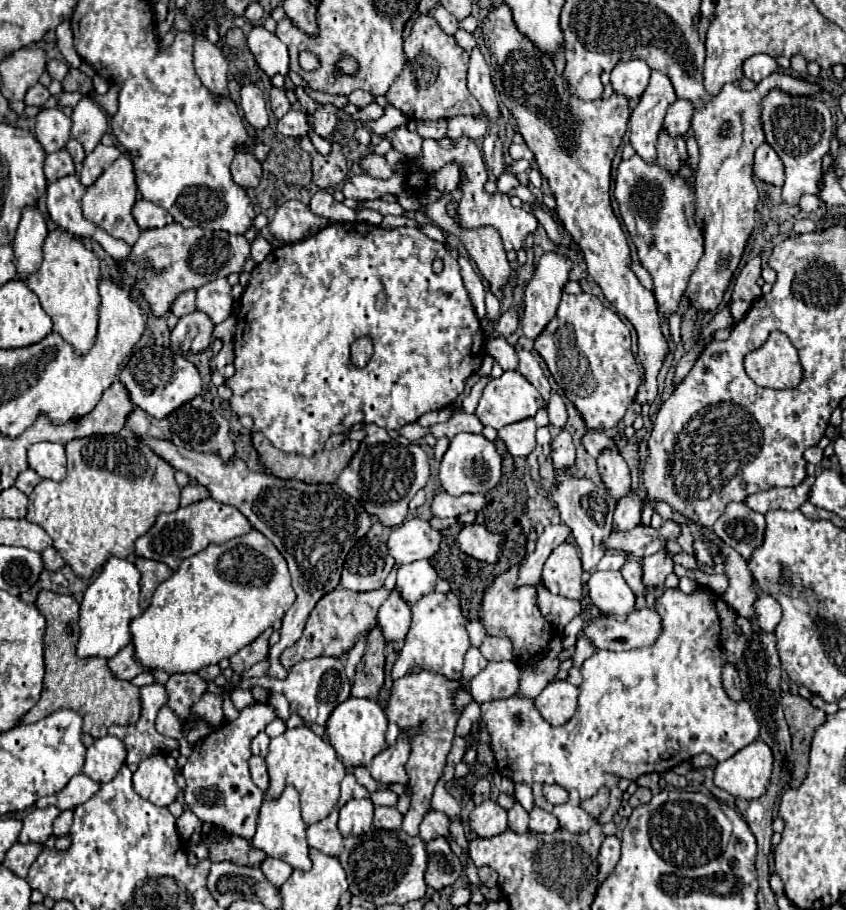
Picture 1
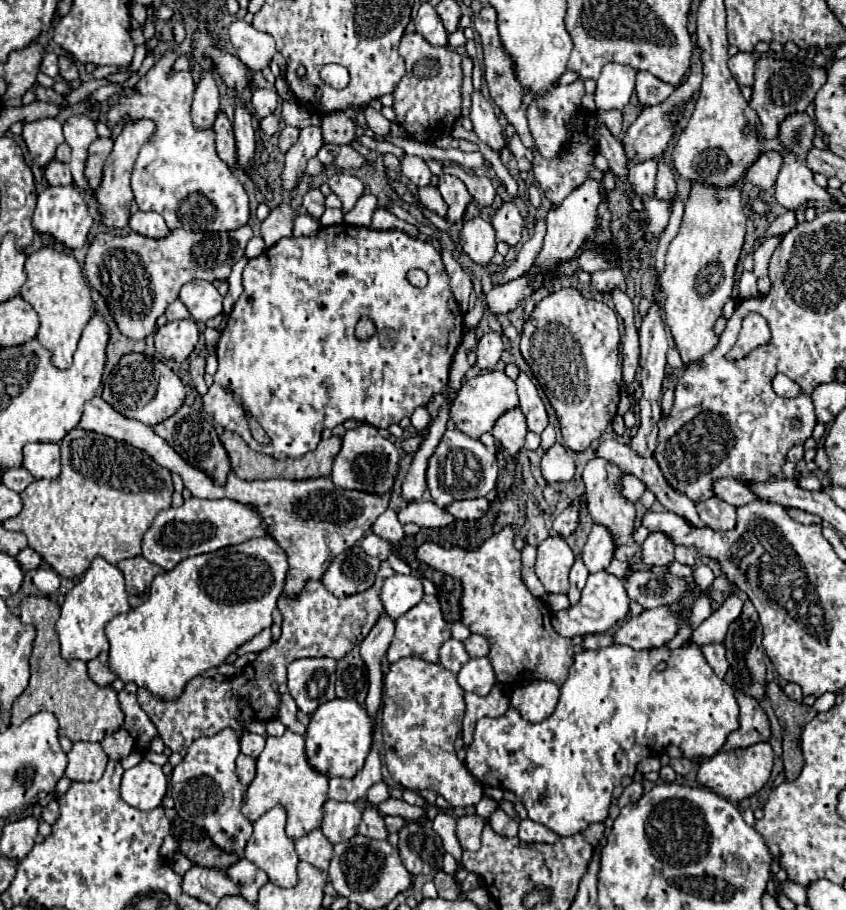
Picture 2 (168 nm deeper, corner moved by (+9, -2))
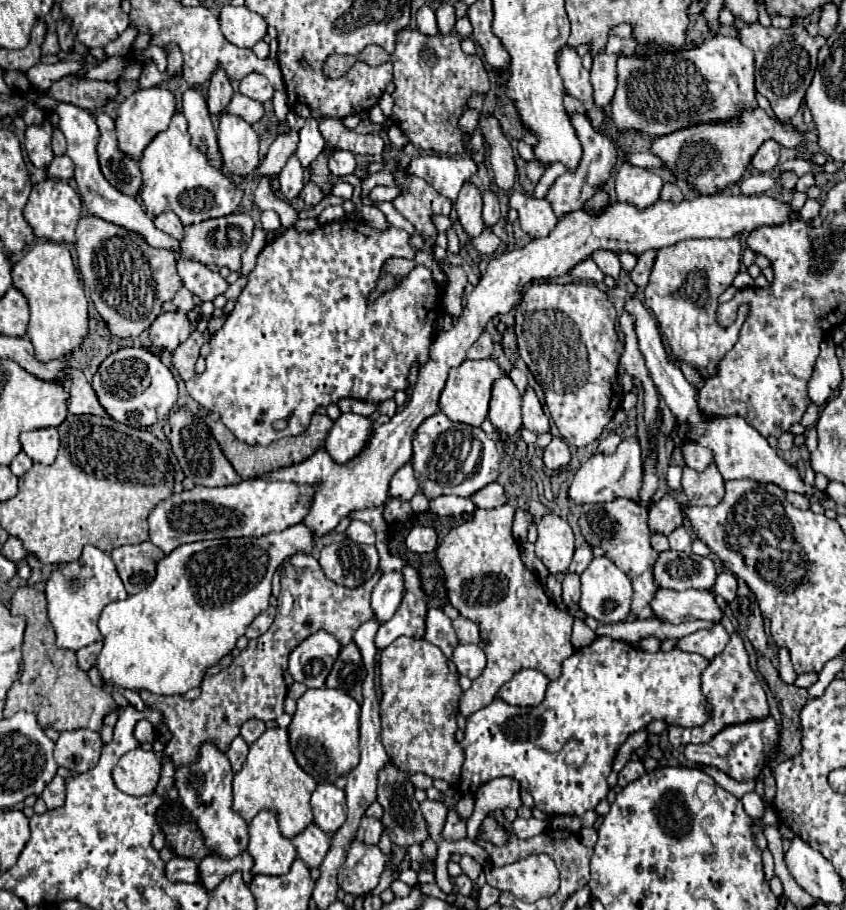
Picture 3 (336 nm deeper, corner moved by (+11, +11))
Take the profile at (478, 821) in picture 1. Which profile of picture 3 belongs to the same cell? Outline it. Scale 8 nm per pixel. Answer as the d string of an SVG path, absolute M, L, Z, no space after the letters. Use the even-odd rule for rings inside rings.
M449 810L449 816L447 816L447 824L441 832L441 836L449 842L457 842L461 838L465 838L465 822L455 814L455 810Z

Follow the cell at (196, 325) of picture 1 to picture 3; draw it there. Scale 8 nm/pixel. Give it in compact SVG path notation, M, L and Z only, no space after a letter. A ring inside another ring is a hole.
M163 312L149 328L149 340L153 348L173 352L191 334L191 322L185 312Z

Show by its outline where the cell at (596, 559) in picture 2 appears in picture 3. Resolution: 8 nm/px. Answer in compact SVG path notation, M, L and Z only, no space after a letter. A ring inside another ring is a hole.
M585 544L585 546L579 546L579 548L575 550L573 562L571 562L571 566L569 566L569 572L573 572L573 574L583 574L583 570L591 564L591 560L593 560L593 556L591 556L589 546L587 546L587 544Z

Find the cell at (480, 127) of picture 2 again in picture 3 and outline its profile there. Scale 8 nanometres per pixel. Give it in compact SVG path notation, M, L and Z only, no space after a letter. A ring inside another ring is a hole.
M481 116L479 128L489 144L489 162L491 162L491 170L495 174L497 188L505 190L505 192L513 190L517 166L515 166L513 148L509 144L509 140L503 136L499 120L495 116Z

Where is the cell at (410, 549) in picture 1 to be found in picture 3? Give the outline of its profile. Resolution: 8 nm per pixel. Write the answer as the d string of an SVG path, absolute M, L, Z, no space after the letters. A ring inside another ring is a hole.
M353 520L347 528L347 538L351 538L353 542L359 542L359 544L375 544L375 532L369 524L365 522L359 522L359 520Z

